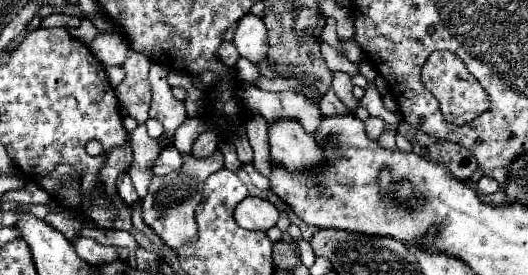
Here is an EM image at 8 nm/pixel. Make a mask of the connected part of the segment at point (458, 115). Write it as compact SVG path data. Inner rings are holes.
M433 52L429 62L425 62L421 82L433 92L441 104L443 116L453 124L467 124L489 108L489 94L481 88L481 84L477 84L477 78L471 76L471 72L461 60L457 60L457 56L453 56L453 52Z

